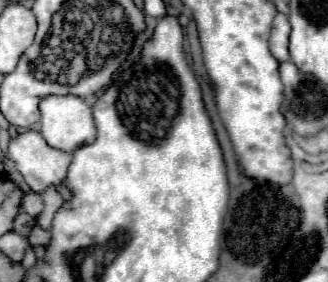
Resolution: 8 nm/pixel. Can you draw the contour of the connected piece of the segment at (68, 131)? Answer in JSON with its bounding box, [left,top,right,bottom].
[39,95,95,153]

